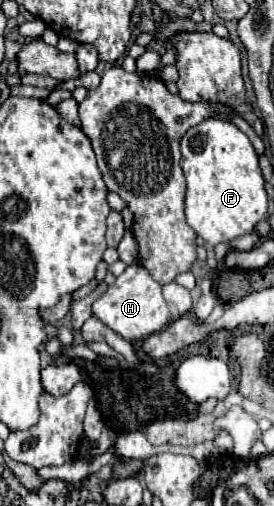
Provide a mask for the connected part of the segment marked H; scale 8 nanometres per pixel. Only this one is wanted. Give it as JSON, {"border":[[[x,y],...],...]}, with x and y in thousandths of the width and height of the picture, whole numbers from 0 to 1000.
{"border":[[[507,522],[464,526],[464,534],[427,545],[420,561],[398,565],[391,577],[339,597],[339,621],[434,664],[478,676],[522,672],[617,640],[617,605],[588,581],[588,561],[566,557],[551,542]]]}

